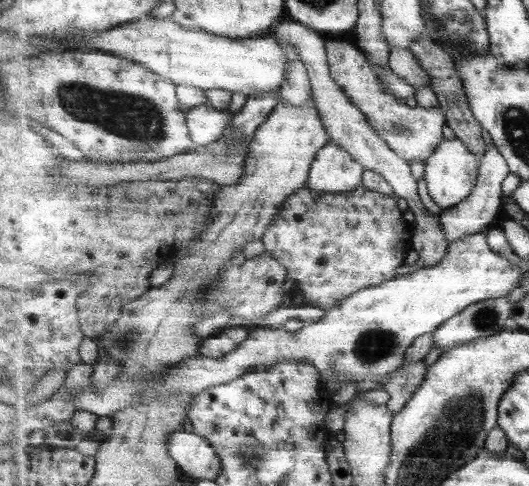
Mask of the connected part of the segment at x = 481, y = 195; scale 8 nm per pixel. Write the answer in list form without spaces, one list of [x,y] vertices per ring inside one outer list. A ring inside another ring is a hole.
[[[494,142],[488,146],[485,157],[480,160],[480,172],[478,182],[467,200],[462,201],[453,208],[442,209],[439,213],[441,225],[443,226],[446,240],[455,243],[457,239],[485,232],[486,228],[496,222],[500,222],[503,217],[502,207],[505,204],[505,195],[502,187],[503,182],[510,174],[509,163],[501,152],[496,148]]]

